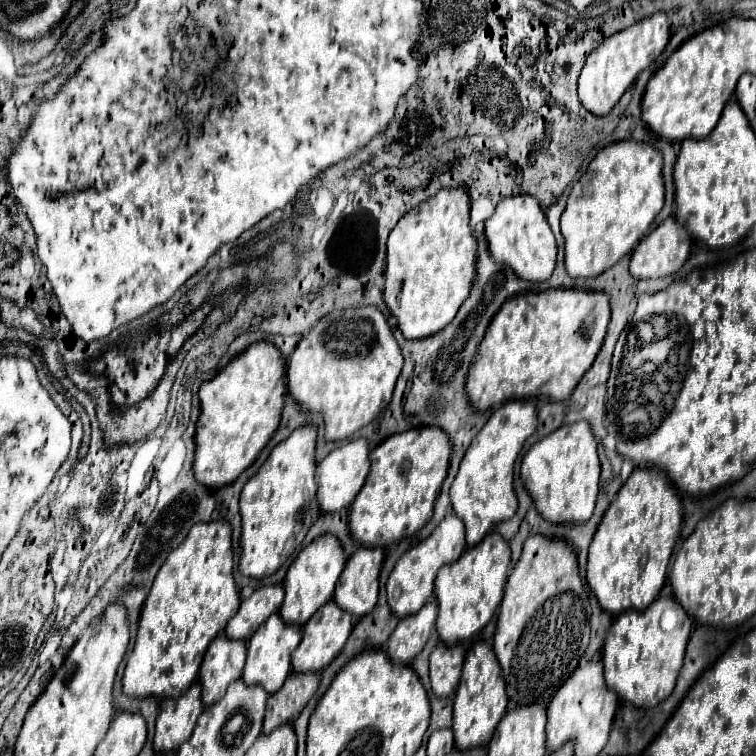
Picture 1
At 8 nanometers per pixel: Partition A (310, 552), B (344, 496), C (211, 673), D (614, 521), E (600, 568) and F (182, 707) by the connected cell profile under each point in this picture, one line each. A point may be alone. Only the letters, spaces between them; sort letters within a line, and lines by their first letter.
A
B
C
D E
F

